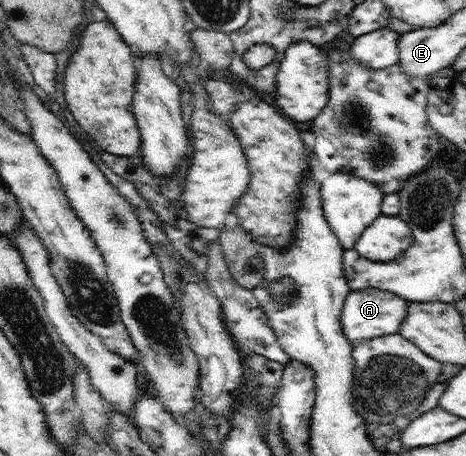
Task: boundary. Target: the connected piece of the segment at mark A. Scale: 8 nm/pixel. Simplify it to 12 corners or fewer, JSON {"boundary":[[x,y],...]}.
{"boundary":[[379,288],[353,290],[340,318],[355,346],[398,333],[407,301]]}

